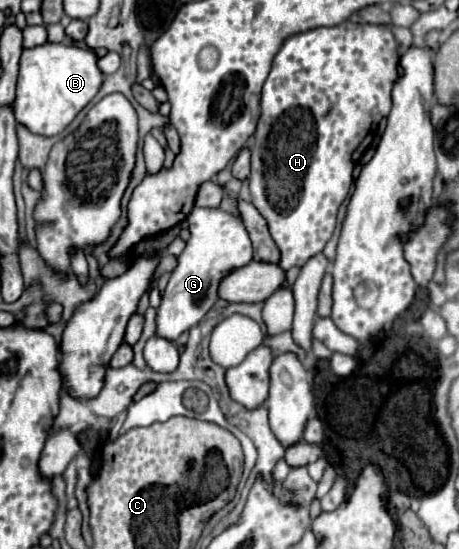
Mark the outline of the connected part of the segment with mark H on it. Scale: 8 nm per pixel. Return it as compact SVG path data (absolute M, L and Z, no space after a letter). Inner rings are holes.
M344 21L334 27L316 27L288 37L272 59L272 69L260 93L260 121L252 149L250 195L252 205L268 221L282 259L280 267L302 267L310 257L322 253L334 233L338 207L348 197L352 171L372 145L382 117L392 107L392 85L398 77L398 45L386 25L360 25Z

